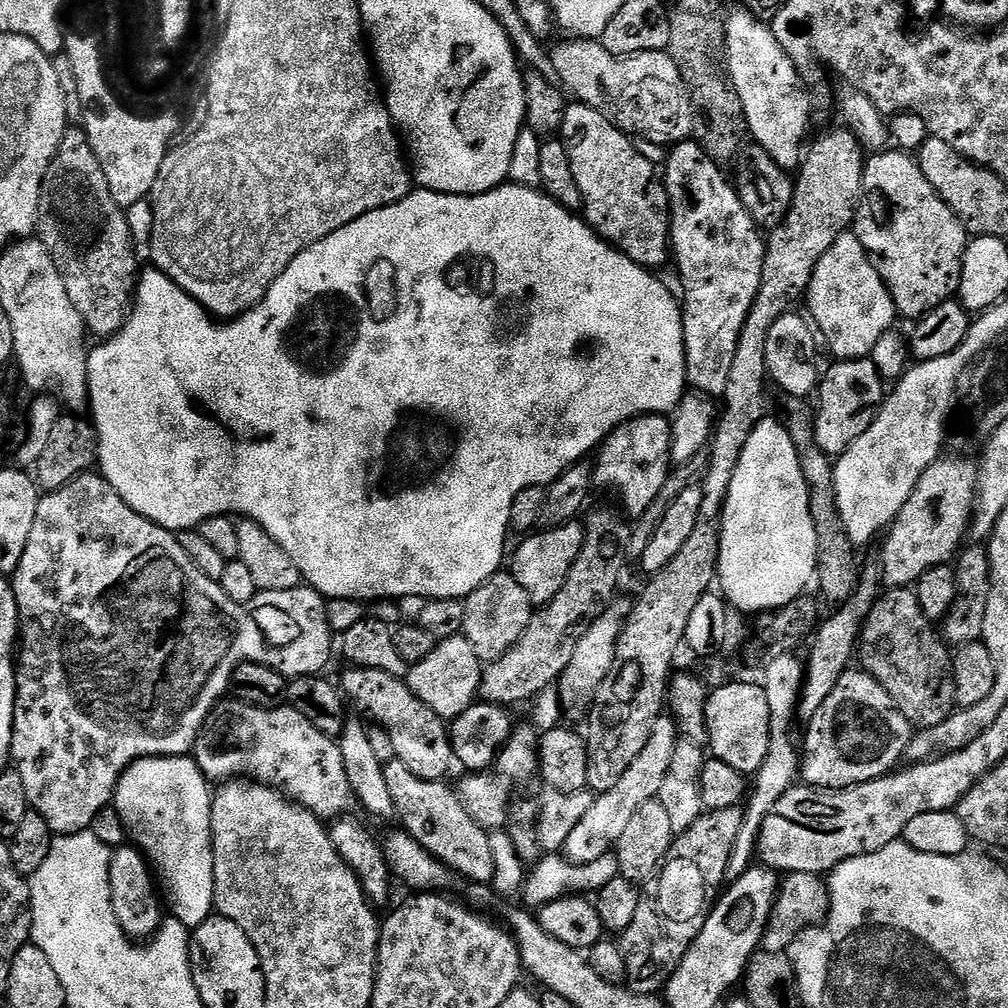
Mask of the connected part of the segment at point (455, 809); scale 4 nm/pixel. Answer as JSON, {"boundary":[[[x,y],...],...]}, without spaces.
{"boundary":[[[394,759],[384,765],[386,774],[386,787],[390,789],[390,802],[394,802],[396,811],[395,819],[400,820],[399,827],[411,834],[414,842],[422,846],[434,858],[438,858],[457,877],[465,876],[465,881],[474,884],[491,885],[494,878],[494,853],[490,851],[490,832],[483,828],[466,810],[466,806],[460,800],[460,793],[455,787],[447,788],[447,783],[438,780],[423,780],[418,778],[405,766],[405,764]]]}

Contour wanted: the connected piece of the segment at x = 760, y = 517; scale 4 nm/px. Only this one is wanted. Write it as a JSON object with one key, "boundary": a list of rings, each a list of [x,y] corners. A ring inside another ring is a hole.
{"boundary":[[[779,419],[761,420],[748,439],[746,456],[749,461],[752,459],[752,492],[733,490],[728,494],[726,522],[720,526],[718,588],[733,609],[759,614],[786,606],[786,602],[794,602],[794,598],[805,595],[807,588],[804,587],[811,585],[816,575],[818,538],[814,518],[810,518],[809,490],[798,462],[798,450]]]}

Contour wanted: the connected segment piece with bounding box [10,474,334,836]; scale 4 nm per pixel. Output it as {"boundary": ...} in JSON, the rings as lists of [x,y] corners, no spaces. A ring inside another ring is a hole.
{"boundary":[[[85,474],[74,478],[66,486],[62,486],[53,492],[43,493],[38,502],[38,514],[34,514],[34,530],[30,530],[30,540],[26,542],[26,552],[22,554],[22,560],[18,562],[16,571],[11,573],[10,583],[12,593],[16,595],[16,605],[18,606],[18,614],[20,615],[20,627],[18,629],[18,655],[15,657],[14,663],[16,666],[16,709],[14,710],[14,726],[12,727],[12,755],[14,761],[14,770],[22,778],[22,786],[26,786],[26,798],[28,799],[28,807],[31,811],[36,812],[46,822],[46,826],[50,826],[50,830],[56,836],[73,836],[79,832],[87,832],[92,827],[94,818],[100,813],[103,808],[109,807],[113,803],[116,787],[120,781],[120,775],[124,769],[132,765],[136,760],[142,760],[146,756],[186,756],[195,749],[196,739],[202,730],[204,720],[212,713],[212,707],[225,699],[226,693],[229,691],[232,683],[232,675],[239,664],[244,662],[254,662],[261,664],[267,668],[272,668],[278,674],[282,674],[286,678],[295,678],[298,676],[315,676],[323,673],[324,667],[328,664],[328,659],[332,656],[332,639],[334,633],[331,626],[328,624],[327,608],[325,597],[319,592],[307,586],[301,586],[294,590],[278,590],[277,592],[262,592],[257,591],[254,599],[245,604],[234,602],[230,598],[226,598],[226,594],[221,590],[217,581],[206,578],[206,574],[202,574],[202,570],[198,570],[198,566],[194,566],[194,562],[189,556],[185,556],[179,539],[167,528],[158,526],[154,522],[150,522],[142,514],[138,514],[130,506],[126,506],[126,502],[114,490],[114,486],[110,486],[105,482],[103,476],[99,474]]]}

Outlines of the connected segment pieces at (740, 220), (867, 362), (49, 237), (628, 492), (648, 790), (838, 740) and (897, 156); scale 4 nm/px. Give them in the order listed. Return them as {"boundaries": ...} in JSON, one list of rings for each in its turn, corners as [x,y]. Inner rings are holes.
{"boundaries":[[[[695,139],[673,143],[662,168],[662,179],[668,189],[670,209],[670,252],[680,271],[680,284],[684,287],[682,315],[684,317],[684,366],[686,384],[693,393],[709,398],[722,398],[726,394],[726,381],[730,365],[734,363],[734,350],[738,348],[738,334],[754,304],[762,280],[765,237],[750,214],[743,208],[735,187],[722,173],[721,165],[711,160]]],[[[870,358],[863,360],[840,360],[823,373],[818,384],[820,401],[815,401],[816,441],[827,456],[838,457],[846,451],[874,422],[876,409],[884,403],[886,381]]],[[[69,127],[44,175],[36,226],[39,240],[46,246],[54,266],[58,266],[58,274],[62,274],[74,310],[83,318],[85,329],[91,335],[93,332],[100,336],[96,338],[115,336],[124,327],[134,300],[138,267],[136,252],[132,249],[132,228],[124,216],[127,216],[125,209],[114,202],[110,194],[110,182],[106,182],[106,174],[98,162],[98,154],[94,154],[90,146],[90,138],[83,127]]],[[[649,414],[635,416],[633,420],[625,420],[605,438],[596,458],[597,460],[594,460],[595,487],[597,489],[616,487],[620,491],[620,500],[624,503],[623,511],[629,517],[635,518],[646,514],[650,502],[658,498],[658,490],[666,486],[668,473],[674,468],[672,425],[669,417],[664,414]]],[[[671,715],[660,716],[658,722],[654,722],[654,734],[650,734],[650,742],[646,742],[638,758],[634,758],[630,770],[626,770],[626,774],[618,778],[618,786],[614,786],[614,790],[609,792],[599,793],[593,799],[590,810],[586,810],[582,822],[578,822],[570,838],[566,838],[562,852],[570,862],[574,864],[594,862],[615,849],[622,834],[626,834],[626,825],[629,824],[630,818],[638,814],[643,804],[659,797],[662,782],[666,779],[666,770],[670,770],[670,758],[674,758],[677,743],[676,723],[673,722]]],[[[849,670],[838,678],[838,686],[830,690],[830,698],[822,702],[822,710],[807,721],[806,728],[808,733],[804,740],[802,736],[800,776],[809,788],[853,788],[855,784],[865,784],[877,780],[879,776],[887,776],[901,763],[900,759],[905,759],[914,735],[912,725],[894,706],[890,694],[886,694],[884,687],[863,670]]],[[[885,150],[867,157],[864,193],[856,212],[858,242],[888,287],[901,317],[924,316],[934,306],[953,299],[960,291],[962,262],[970,239],[954,210],[926,182],[926,174],[909,153]]]]}

